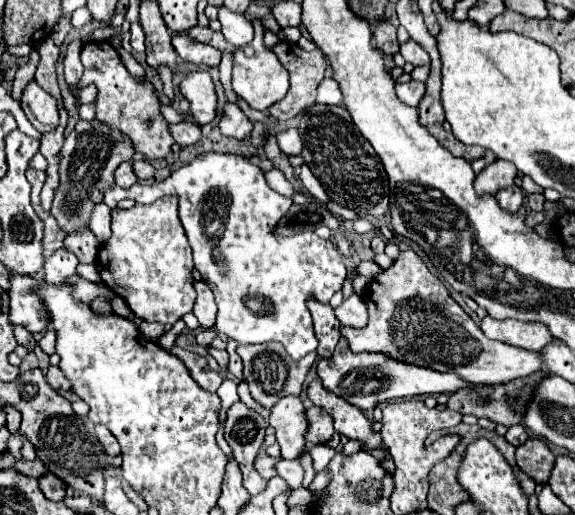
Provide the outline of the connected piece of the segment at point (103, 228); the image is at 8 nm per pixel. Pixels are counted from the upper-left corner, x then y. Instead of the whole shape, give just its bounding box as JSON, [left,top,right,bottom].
[89,204,111,244]

